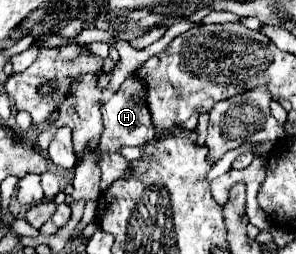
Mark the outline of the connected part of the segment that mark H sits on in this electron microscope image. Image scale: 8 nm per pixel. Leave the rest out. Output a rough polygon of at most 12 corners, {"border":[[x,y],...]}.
{"border":[[132,72],[102,106],[100,148],[154,138],[148,84]]}

